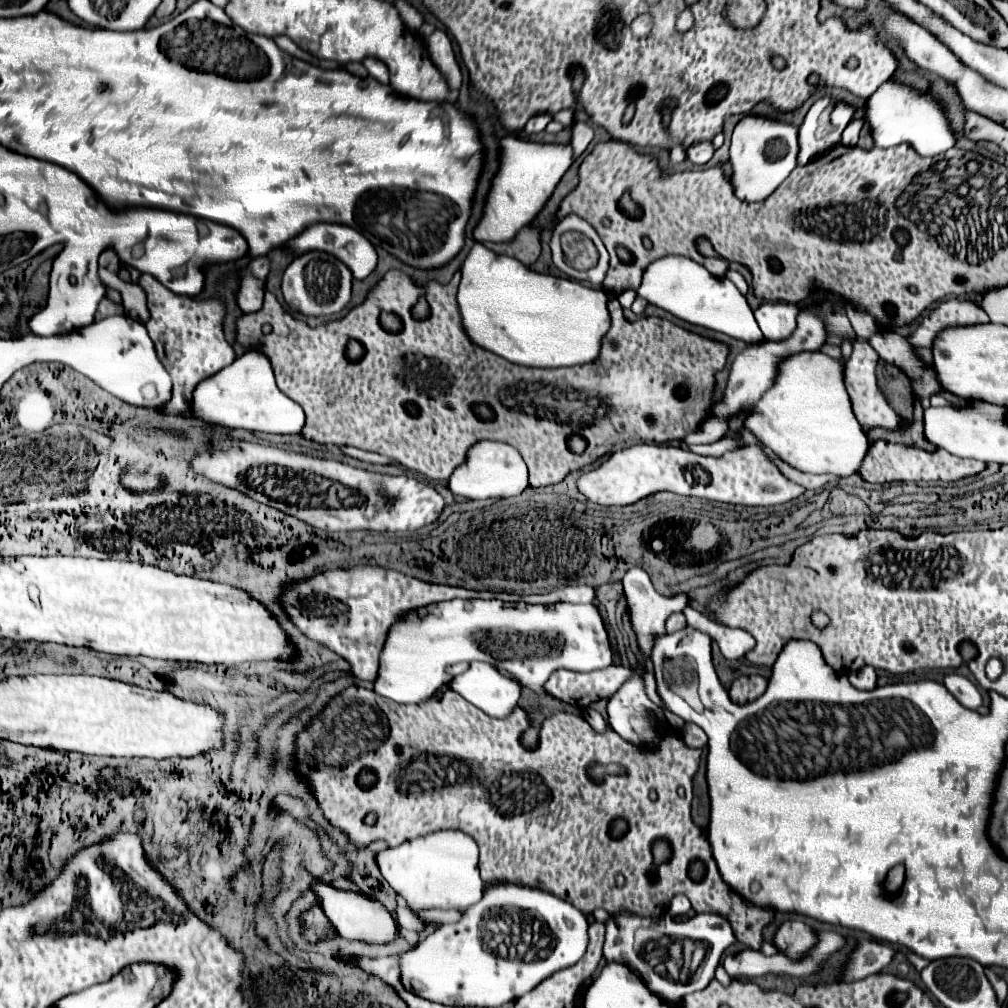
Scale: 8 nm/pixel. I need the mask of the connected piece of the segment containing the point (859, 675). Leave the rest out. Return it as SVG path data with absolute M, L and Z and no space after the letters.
M864 666L848 676L850 684L858 690L874 690L876 688L876 670L872 666Z

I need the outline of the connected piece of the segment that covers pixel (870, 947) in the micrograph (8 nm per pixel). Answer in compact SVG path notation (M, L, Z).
M862 940L850 956L850 962L844 970L844 982L860 980L864 976L880 972L884 966L888 966L892 962L894 954L896 954L896 950L890 944Z

